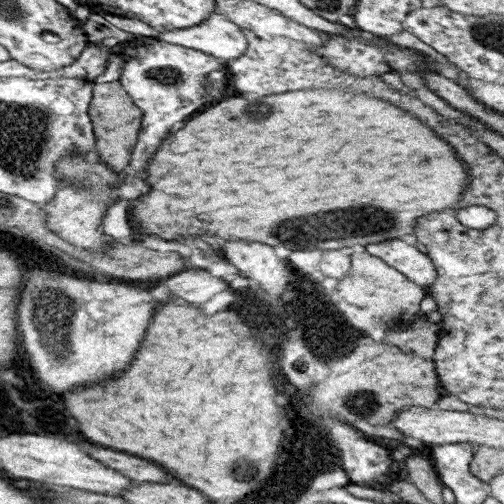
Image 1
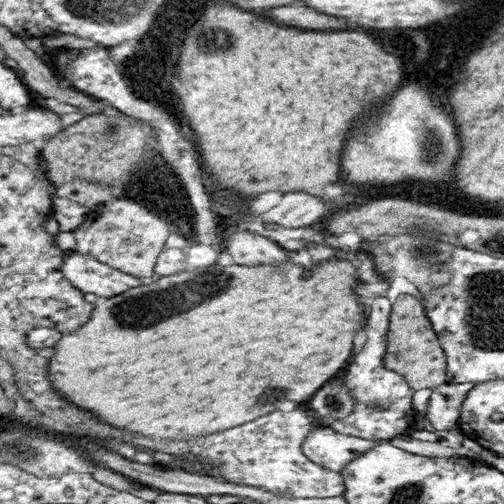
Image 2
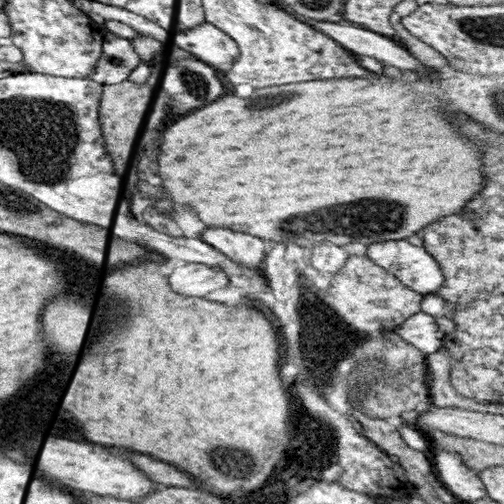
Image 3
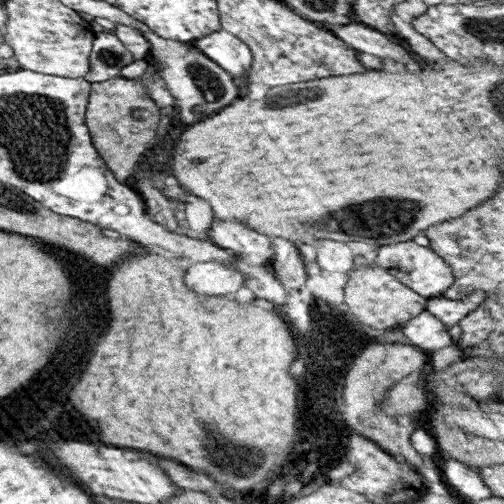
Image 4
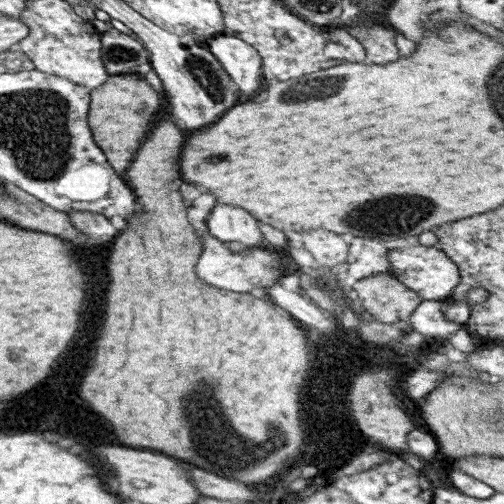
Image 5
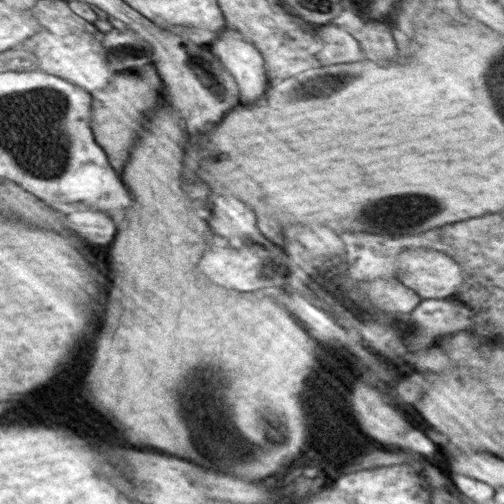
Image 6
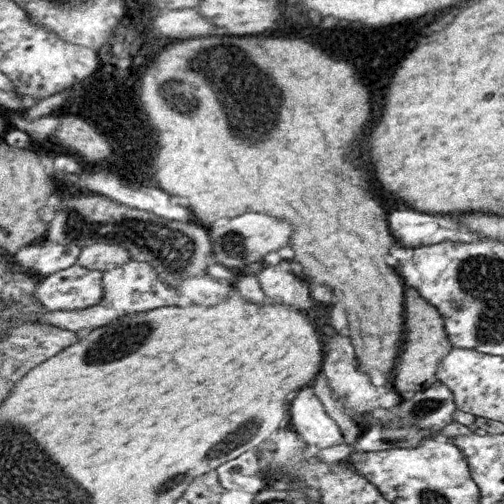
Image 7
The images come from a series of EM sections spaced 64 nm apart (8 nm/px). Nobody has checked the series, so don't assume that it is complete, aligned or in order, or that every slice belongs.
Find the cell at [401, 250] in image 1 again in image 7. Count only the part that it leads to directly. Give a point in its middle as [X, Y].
[76, 288]

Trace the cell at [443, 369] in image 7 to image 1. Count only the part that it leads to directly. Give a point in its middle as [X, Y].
[35, 30]

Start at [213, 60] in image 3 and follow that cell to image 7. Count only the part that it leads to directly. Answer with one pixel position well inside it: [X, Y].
[311, 423]

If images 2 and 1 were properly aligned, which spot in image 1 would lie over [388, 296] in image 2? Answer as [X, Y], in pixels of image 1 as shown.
[129, 179]

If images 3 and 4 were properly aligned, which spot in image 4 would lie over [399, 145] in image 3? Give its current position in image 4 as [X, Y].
[405, 146]

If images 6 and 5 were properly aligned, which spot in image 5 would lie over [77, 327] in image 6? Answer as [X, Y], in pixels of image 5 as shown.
[77, 327]

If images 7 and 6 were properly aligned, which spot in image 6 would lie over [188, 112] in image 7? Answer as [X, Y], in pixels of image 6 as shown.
[268, 405]

